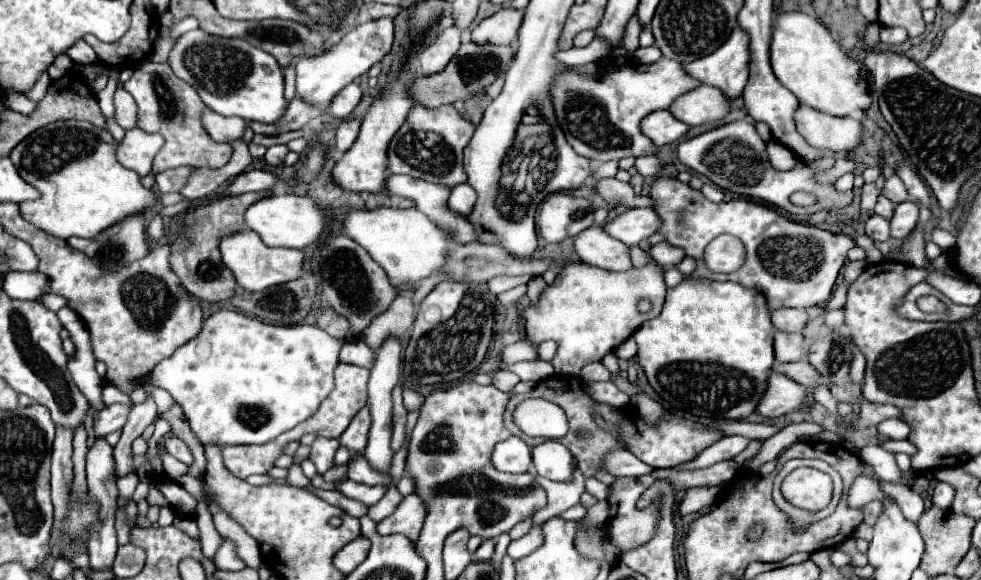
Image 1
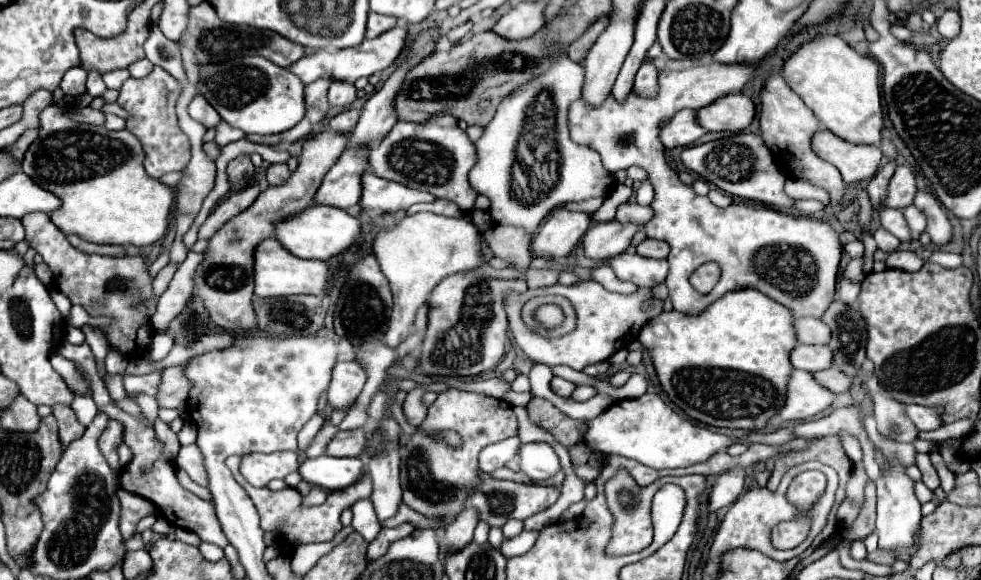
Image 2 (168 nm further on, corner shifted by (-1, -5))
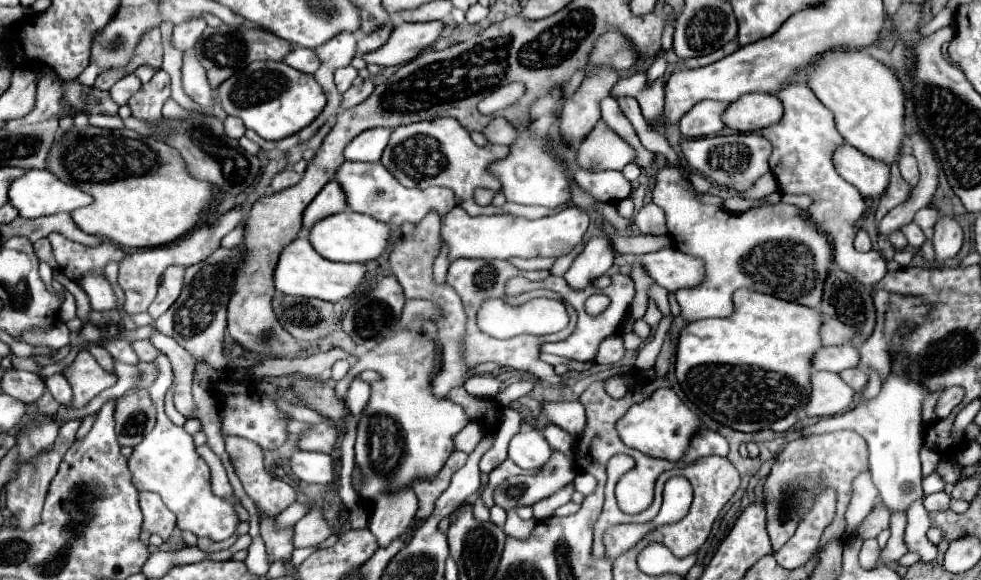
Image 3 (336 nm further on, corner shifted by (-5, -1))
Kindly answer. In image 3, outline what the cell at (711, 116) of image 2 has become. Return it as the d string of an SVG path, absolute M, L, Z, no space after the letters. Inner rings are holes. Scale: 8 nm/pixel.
M750 93L742 95L726 107L722 113L722 121L726 127L736 131L758 131L776 123L782 117L782 103L776 95Z

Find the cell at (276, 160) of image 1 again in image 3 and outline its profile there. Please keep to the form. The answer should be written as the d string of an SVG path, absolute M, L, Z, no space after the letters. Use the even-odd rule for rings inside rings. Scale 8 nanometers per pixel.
M284 169L284 171L280 171L280 173L272 179L272 189L274 189L274 191L282 191L282 189L286 189L286 187L296 185L298 181L300 181L300 175L298 175L296 171Z

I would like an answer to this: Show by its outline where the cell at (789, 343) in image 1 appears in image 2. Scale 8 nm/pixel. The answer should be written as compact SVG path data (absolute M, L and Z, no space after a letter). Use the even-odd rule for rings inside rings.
M798 345L790 355L794 369L804 369L810 373L830 369L834 363L834 353L826 345Z

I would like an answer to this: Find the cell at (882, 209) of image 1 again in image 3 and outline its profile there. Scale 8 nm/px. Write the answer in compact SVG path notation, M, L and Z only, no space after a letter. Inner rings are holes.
M908 223L908 225L906 225L906 227L902 227L900 231L906 235L906 239L908 239L908 245L910 245L910 247L922 247L922 243L926 241L926 237L924 237L922 229L920 229L916 223Z

